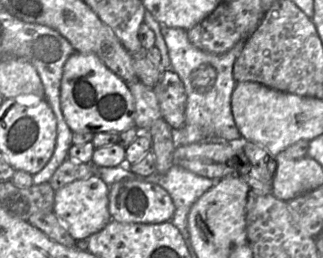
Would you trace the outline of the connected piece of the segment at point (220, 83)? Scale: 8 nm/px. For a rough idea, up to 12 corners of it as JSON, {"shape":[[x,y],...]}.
{"shape":[[161,25],[170,69],[187,94],[175,146],[241,134],[231,95],[240,40],[225,53]]}

